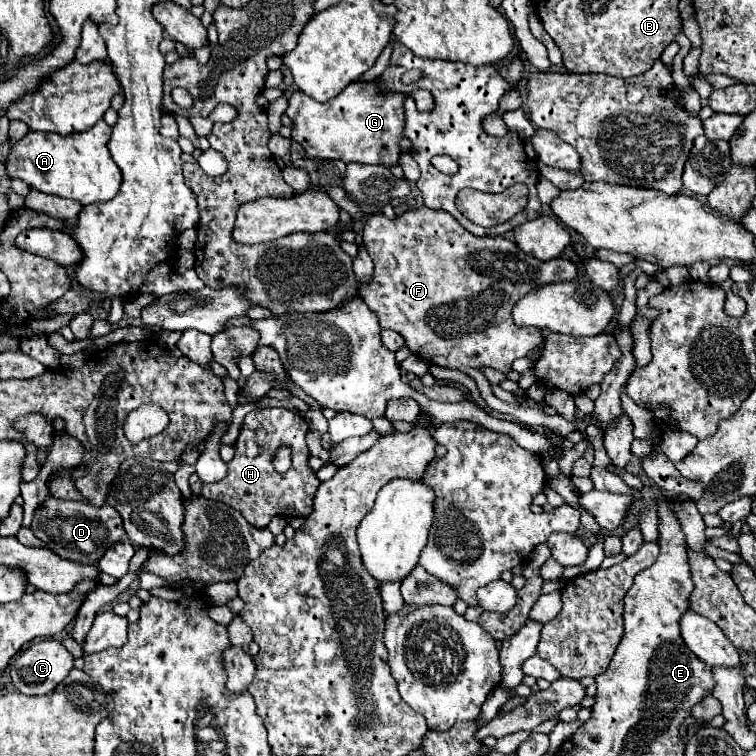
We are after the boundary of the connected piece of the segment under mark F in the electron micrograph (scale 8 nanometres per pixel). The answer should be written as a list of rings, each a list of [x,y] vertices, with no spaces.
[[[431,208],[409,210],[395,220],[389,220],[383,214],[369,216],[363,230],[363,244],[375,262],[375,274],[369,284],[359,288],[359,296],[379,316],[381,328],[399,332],[405,338],[405,346],[409,346],[409,350],[413,350],[421,360],[467,372],[477,382],[477,388],[489,408],[511,414],[529,426],[543,428],[561,438],[575,430],[575,422],[565,422],[561,416],[549,416],[541,408],[523,410],[517,404],[503,404],[493,394],[489,394],[489,382],[485,382],[485,376],[479,372],[479,366],[491,366],[505,374],[511,370],[513,360],[527,356],[543,342],[541,330],[519,328],[511,320],[511,308],[515,302],[533,290],[531,256],[521,252],[515,242],[503,236],[473,236],[451,214]]]

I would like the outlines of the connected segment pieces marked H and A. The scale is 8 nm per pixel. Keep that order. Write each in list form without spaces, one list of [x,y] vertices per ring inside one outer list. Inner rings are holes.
[[[263,408],[253,410],[245,416],[241,434],[235,442],[235,456],[227,464],[227,476],[221,482],[205,484],[201,490],[203,498],[223,502],[243,514],[243,518],[255,528],[267,528],[273,516],[303,516],[307,518],[313,510],[313,496],[317,492],[319,480],[309,468],[309,448],[305,444],[307,422],[291,410],[285,408]],[[281,444],[289,444],[293,450],[293,464],[287,474],[277,474],[273,470],[271,458]]]
[[[99,120],[87,132],[77,132],[69,136],[59,136],[51,132],[27,132],[7,156],[5,168],[9,178],[23,180],[29,188],[45,194],[53,194],[67,200],[77,200],[79,204],[95,204],[111,200],[121,186],[121,170],[111,160],[107,140],[111,136],[111,126]]]

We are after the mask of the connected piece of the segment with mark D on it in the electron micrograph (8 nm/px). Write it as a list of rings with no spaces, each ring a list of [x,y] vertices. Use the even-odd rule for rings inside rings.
[[[47,498],[35,510],[31,530],[55,554],[59,554],[67,560],[85,562],[85,564],[95,564],[99,560],[99,556],[103,556],[103,552],[107,548],[111,548],[111,544],[119,542],[125,536],[123,520],[121,520],[119,512],[115,512],[115,508],[111,508],[111,506],[97,508],[91,504],[57,500],[57,498]]]

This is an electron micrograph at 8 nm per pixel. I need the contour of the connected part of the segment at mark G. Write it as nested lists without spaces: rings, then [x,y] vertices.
[[[353,82],[327,104],[319,104],[303,92],[295,92],[289,98],[285,114],[293,122],[291,138],[301,142],[307,158],[341,160],[345,164],[381,164],[385,168],[397,164],[399,140],[403,138],[403,94],[391,92],[383,96],[373,82]]]

